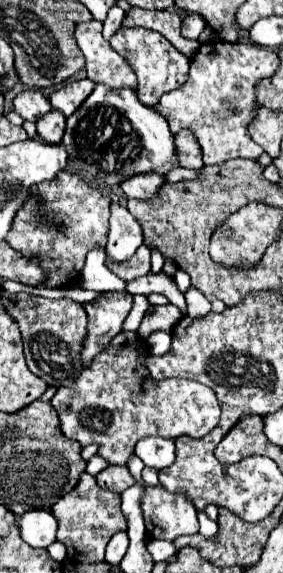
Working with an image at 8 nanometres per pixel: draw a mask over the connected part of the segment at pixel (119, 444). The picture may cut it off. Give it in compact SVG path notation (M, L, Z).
M120 331L110 347L102 351L94 363L80 373L80 377L68 385L60 387L56 395L52 397L52 405L60 413L62 433L68 439L78 441L82 447L86 445L98 445L98 455L104 457L110 465L126 465L128 459L134 455L134 447L144 437L164 437L164 439L176 439L180 435L188 437L204 437L210 429L216 427L220 419L220 405L216 401L216 395L212 389L198 381L190 379L164 379L164 381L152 381L150 373L148 377L140 373L140 347L138 347L138 333L134 331Z

